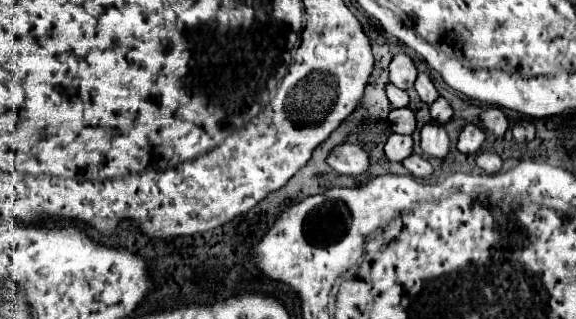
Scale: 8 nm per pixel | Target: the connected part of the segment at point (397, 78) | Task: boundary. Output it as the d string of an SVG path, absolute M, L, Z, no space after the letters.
M395 54L391 64L389 64L389 82L399 86L401 90L409 90L413 88L417 78L417 68L413 64L413 60L407 54Z

